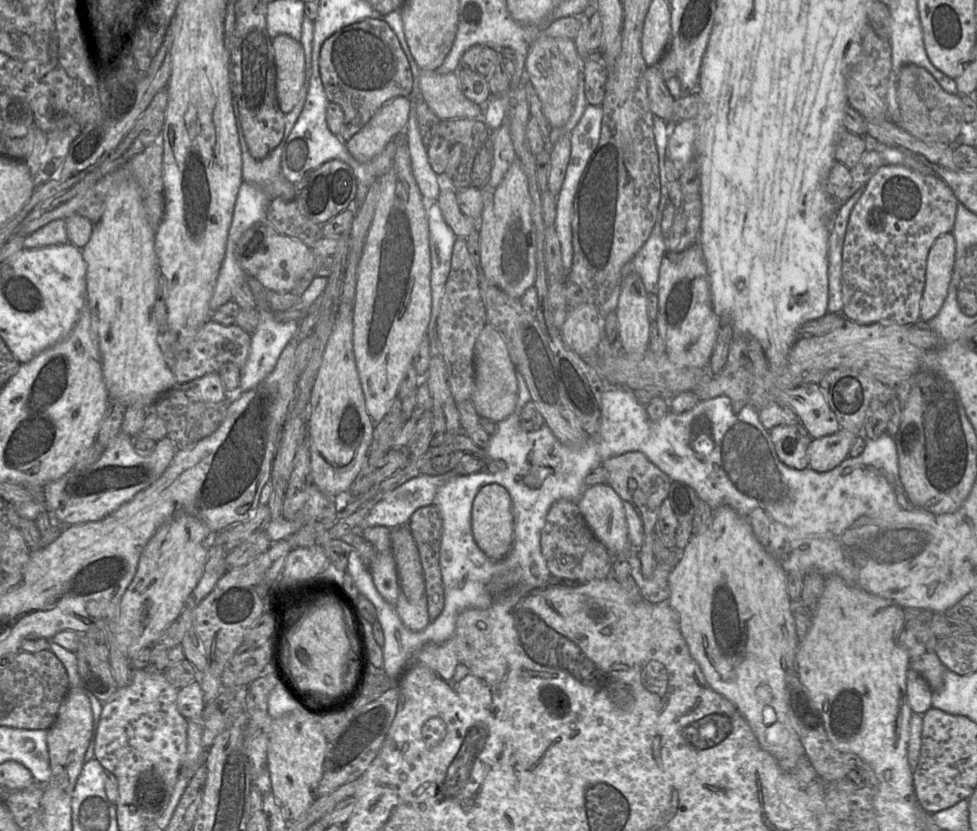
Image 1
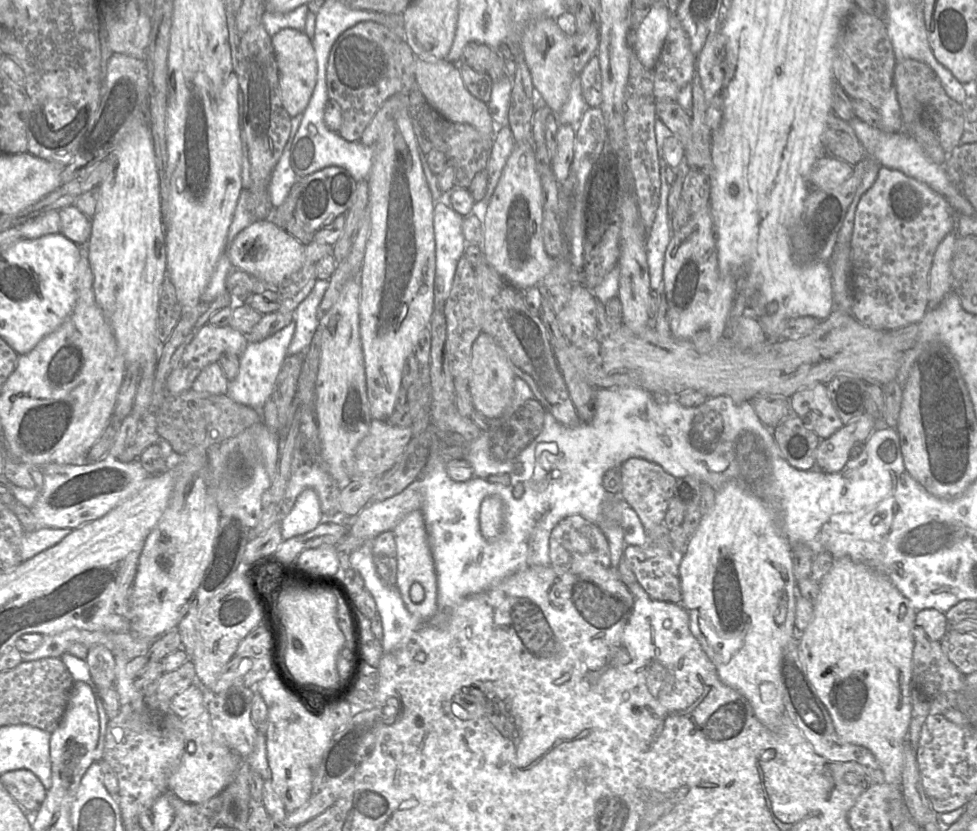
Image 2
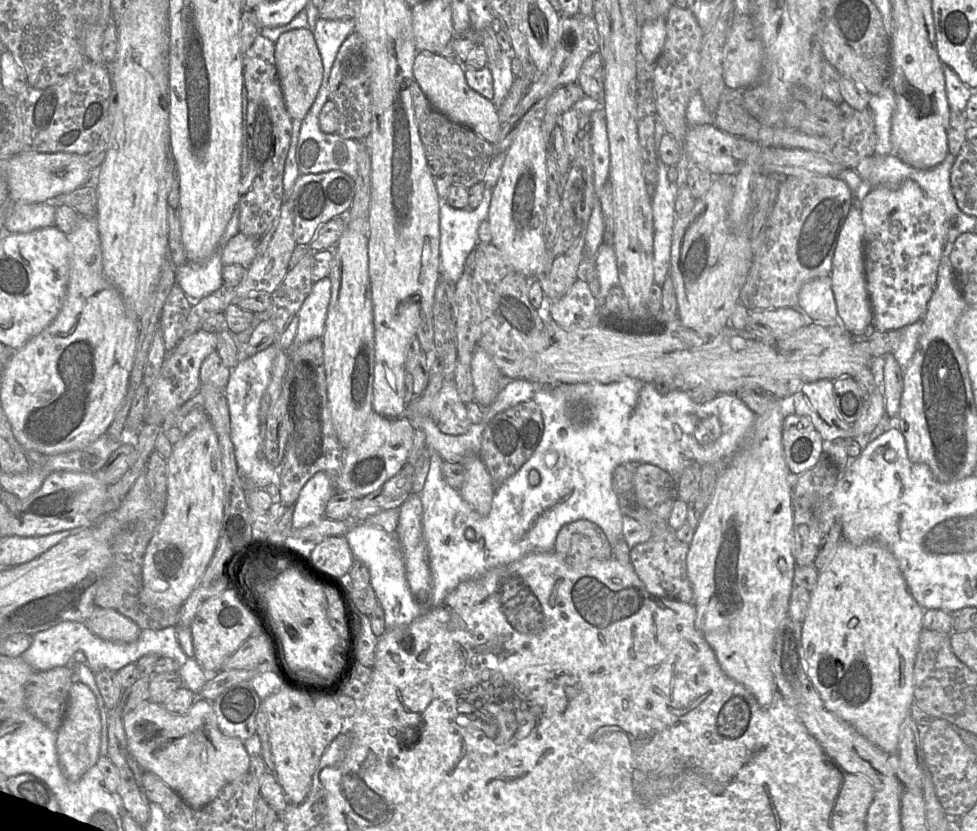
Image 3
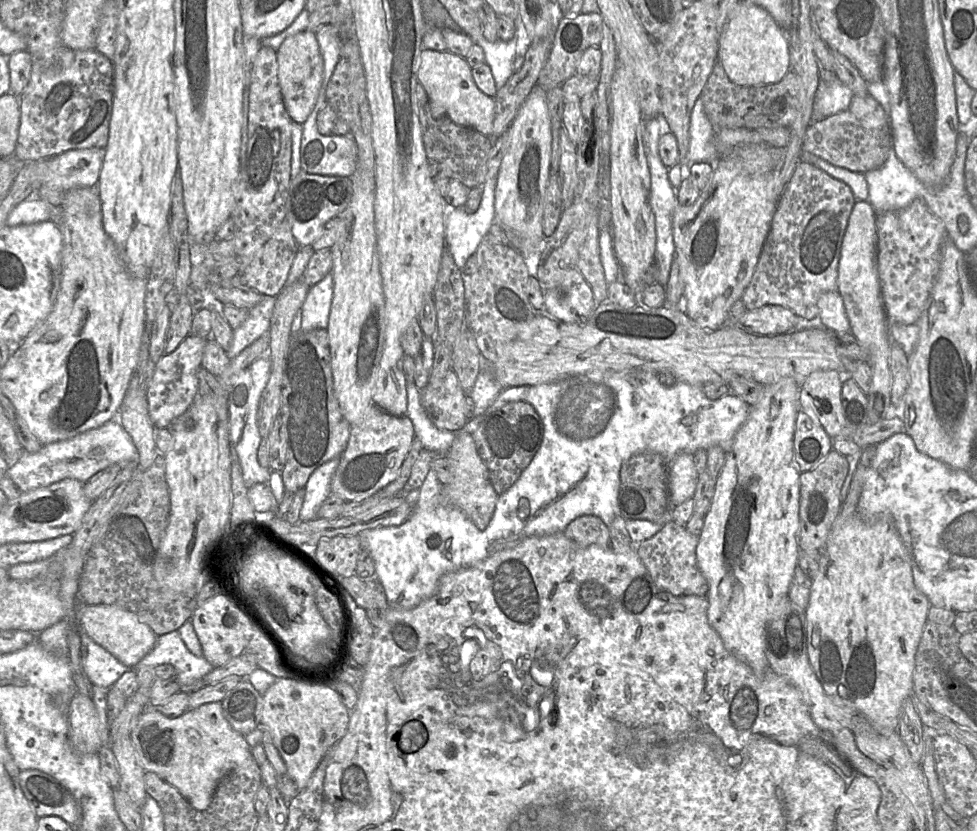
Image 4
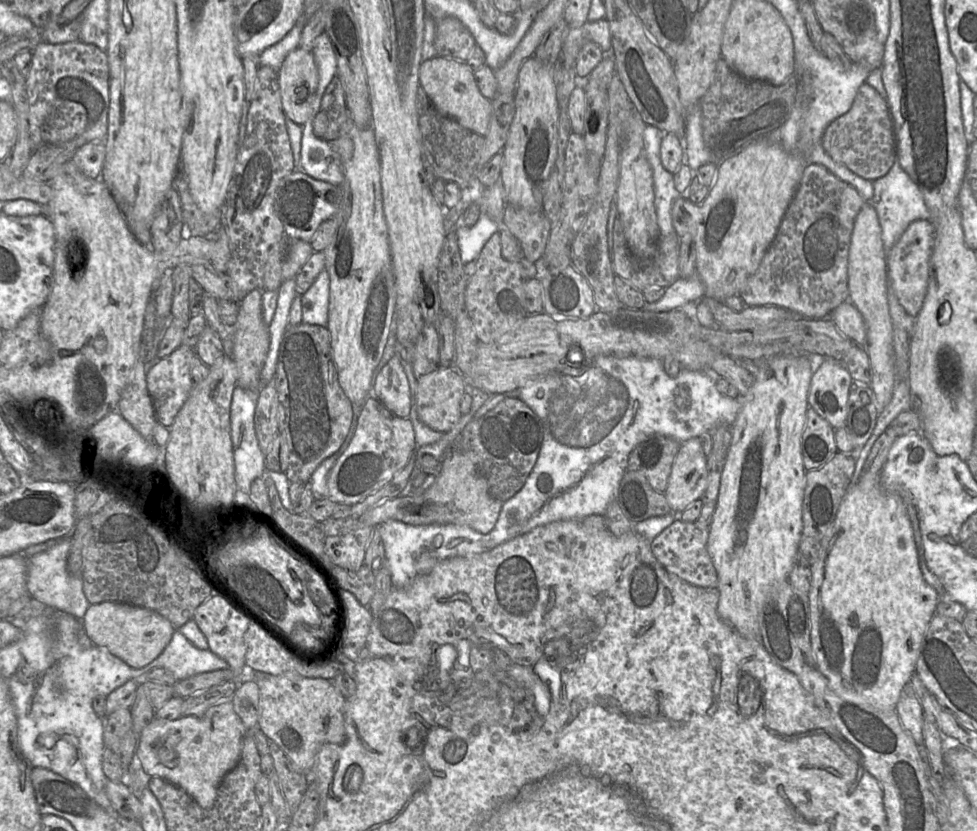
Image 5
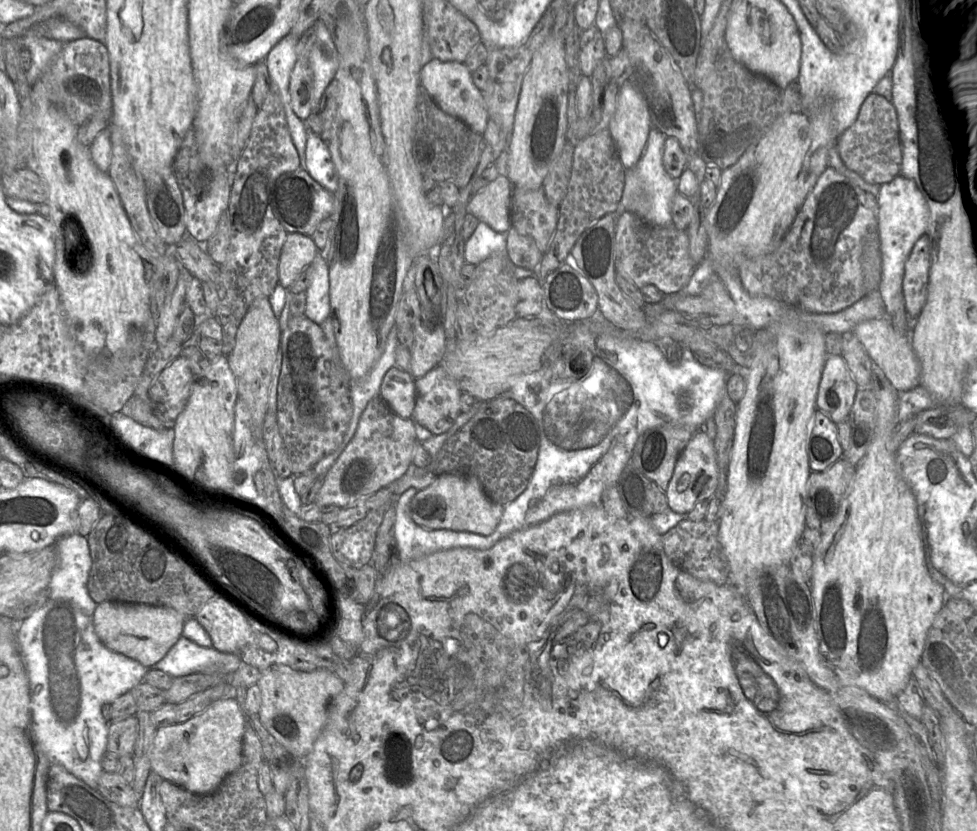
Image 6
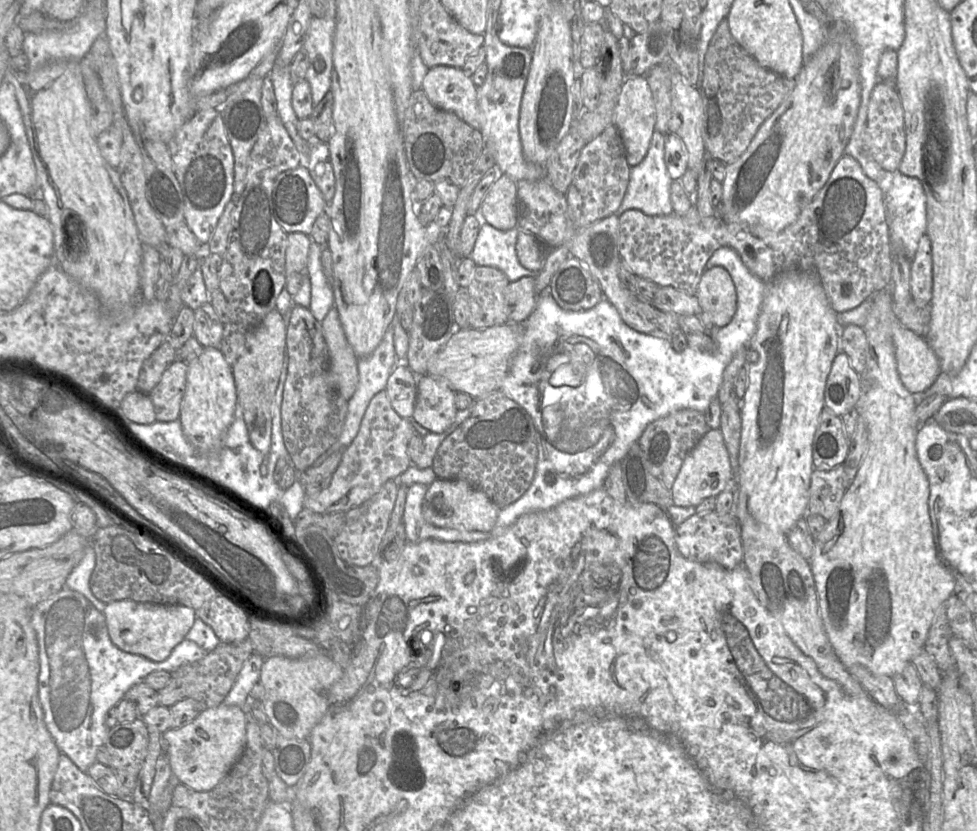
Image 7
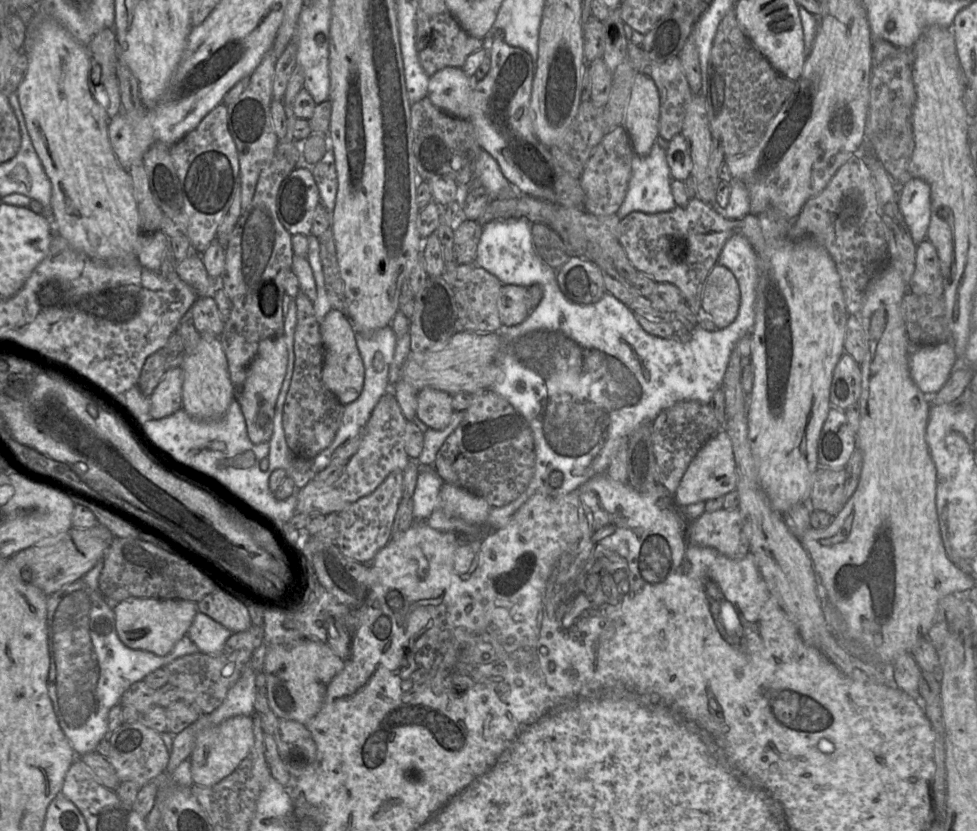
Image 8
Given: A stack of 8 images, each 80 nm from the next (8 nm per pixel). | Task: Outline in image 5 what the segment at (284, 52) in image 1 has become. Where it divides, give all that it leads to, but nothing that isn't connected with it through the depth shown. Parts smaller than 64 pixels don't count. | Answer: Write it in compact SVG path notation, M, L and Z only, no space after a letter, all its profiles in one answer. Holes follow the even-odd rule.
M292 50L278 71L282 106L287 118L303 126L312 112L318 87L318 70L312 51Z

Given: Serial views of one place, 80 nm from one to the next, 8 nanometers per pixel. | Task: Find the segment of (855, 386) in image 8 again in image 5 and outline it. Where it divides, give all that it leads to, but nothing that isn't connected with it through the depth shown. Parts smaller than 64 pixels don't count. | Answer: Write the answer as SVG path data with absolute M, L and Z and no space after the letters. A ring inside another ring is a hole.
M825 358L813 372L808 405L824 418L833 429L846 427L849 391L854 380L839 361Z

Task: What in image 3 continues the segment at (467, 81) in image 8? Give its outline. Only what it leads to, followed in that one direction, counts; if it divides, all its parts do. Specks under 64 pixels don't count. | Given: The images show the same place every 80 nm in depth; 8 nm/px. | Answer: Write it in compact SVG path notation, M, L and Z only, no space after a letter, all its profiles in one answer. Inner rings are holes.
M417 52L414 64L414 79L428 98L431 105L451 121L466 126L490 143L499 139L501 122L498 111L491 100L472 90L465 78L464 63L455 57L446 57L436 52Z

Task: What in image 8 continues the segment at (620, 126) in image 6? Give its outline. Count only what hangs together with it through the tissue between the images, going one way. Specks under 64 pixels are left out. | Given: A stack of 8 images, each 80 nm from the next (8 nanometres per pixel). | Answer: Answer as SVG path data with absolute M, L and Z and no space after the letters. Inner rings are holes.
M638 72L634 78L623 126L633 152L647 156L659 136L660 97L654 81Z

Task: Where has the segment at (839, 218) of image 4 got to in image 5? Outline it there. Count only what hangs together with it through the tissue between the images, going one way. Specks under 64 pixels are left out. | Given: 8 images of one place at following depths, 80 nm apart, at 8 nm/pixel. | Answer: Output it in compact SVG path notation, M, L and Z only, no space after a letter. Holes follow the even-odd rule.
M806 164L799 186L790 202L772 244L757 271L743 285L739 296L745 306L782 307L805 318L826 318L843 302L849 301L848 257L854 221L866 203L858 191L820 164Z

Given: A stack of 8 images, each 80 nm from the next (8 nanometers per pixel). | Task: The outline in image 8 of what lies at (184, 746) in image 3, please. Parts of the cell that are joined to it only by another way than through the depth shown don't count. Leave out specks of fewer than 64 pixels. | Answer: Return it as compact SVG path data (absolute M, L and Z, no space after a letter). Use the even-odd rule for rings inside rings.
M235 716L199 732L190 756L193 785L212 787L221 782L247 757L253 744L252 717Z

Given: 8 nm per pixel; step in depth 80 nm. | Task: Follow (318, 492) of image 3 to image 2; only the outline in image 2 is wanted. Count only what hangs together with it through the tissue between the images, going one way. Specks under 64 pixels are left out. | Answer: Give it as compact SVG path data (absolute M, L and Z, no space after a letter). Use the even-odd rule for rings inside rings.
M307 488L298 496L291 512L280 519L282 537L287 540L309 532L324 519L317 493Z

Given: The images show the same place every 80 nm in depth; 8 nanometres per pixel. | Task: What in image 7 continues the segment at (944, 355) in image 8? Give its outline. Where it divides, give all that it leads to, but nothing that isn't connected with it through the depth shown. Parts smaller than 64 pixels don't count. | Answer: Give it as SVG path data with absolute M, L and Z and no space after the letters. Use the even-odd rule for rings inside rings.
M895 321L892 327L897 370L912 394L929 389L941 373L939 359L925 338Z

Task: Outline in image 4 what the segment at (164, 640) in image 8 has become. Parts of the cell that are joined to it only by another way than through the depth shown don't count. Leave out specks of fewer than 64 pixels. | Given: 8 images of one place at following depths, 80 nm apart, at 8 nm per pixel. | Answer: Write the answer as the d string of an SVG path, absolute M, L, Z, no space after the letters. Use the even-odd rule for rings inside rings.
M116 605L78 606L73 617L80 630L127 667L136 666L153 649L157 640L157 635L136 614Z

